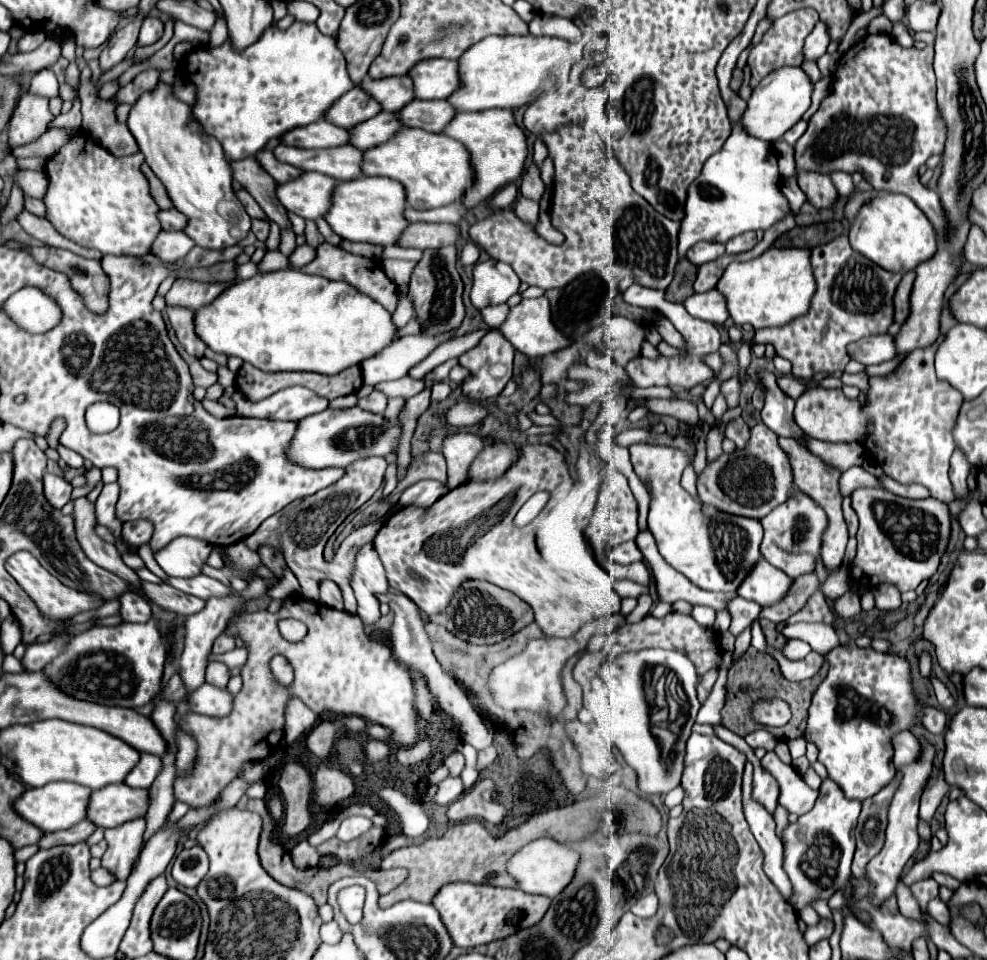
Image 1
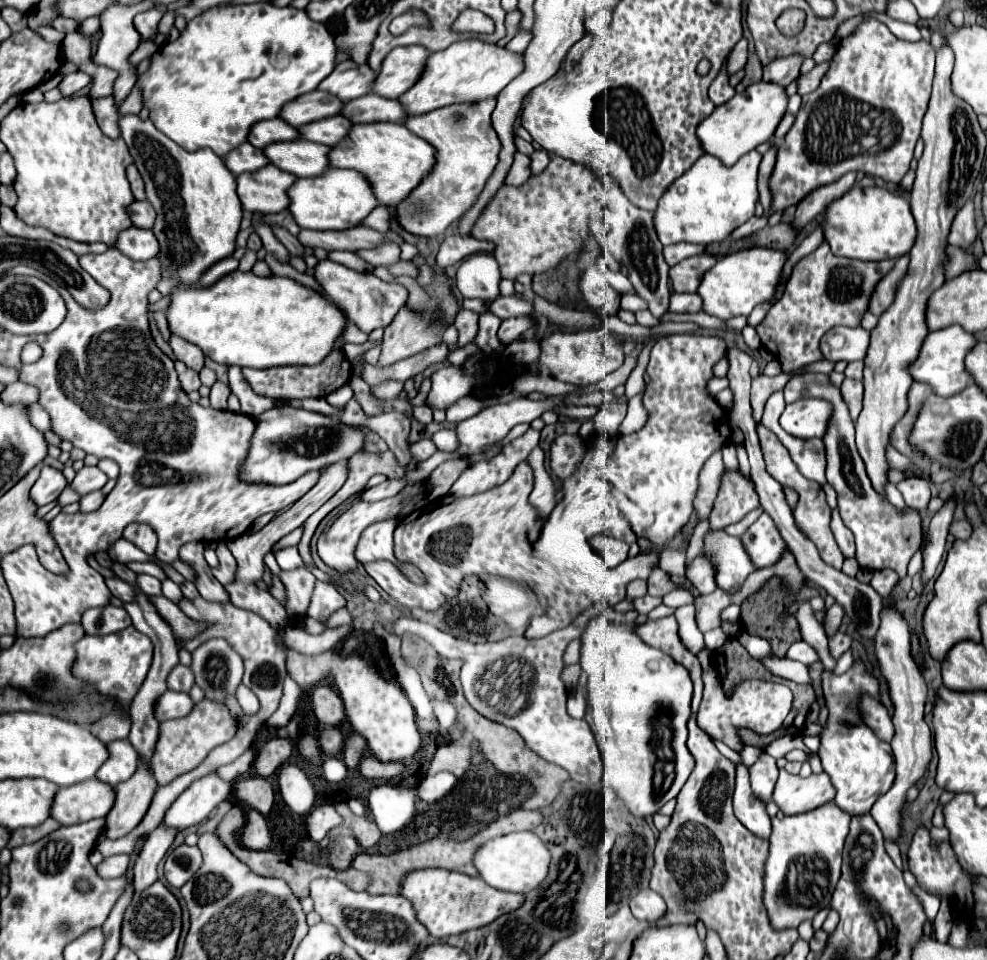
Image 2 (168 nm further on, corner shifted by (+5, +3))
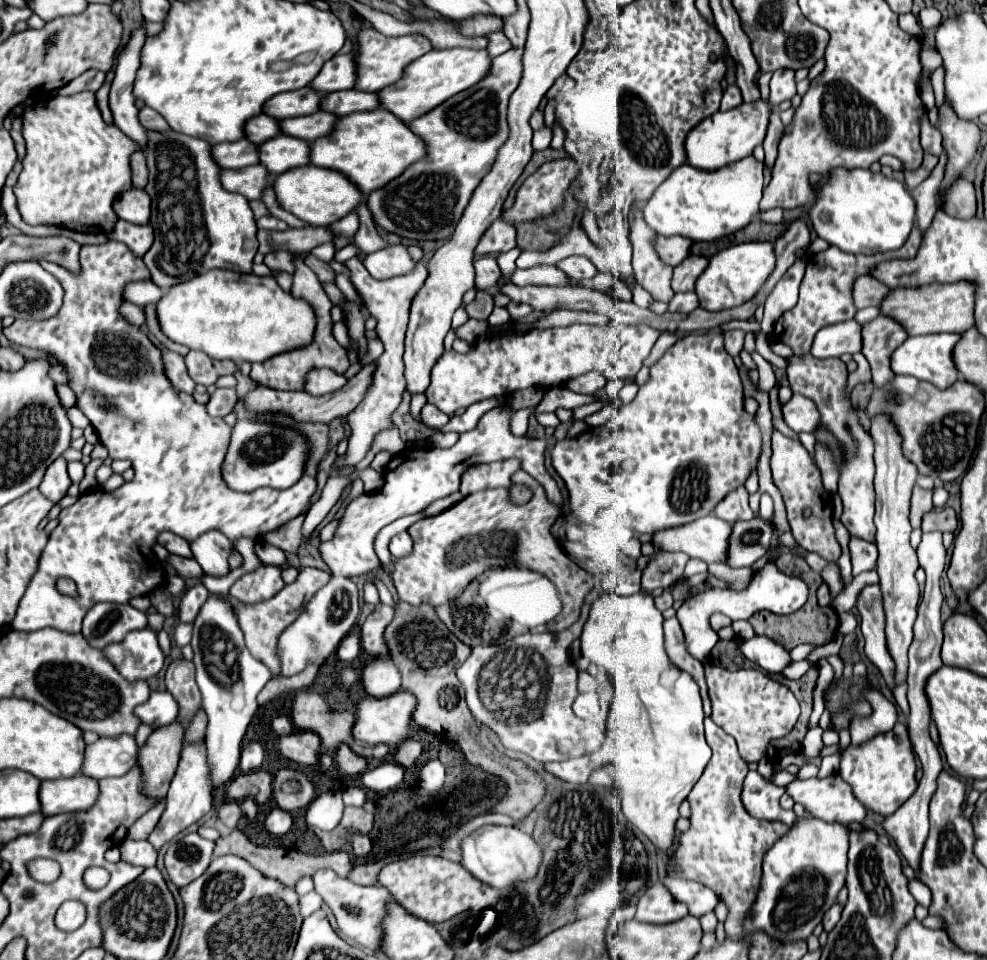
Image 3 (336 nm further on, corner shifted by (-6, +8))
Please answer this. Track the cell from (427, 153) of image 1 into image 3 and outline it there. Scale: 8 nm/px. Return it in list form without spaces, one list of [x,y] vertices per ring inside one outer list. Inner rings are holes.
[[[378,108],[376,112],[356,112],[352,116],[342,116],[336,120],[332,134],[310,142],[310,164],[344,174],[364,196],[388,184],[424,154],[426,146],[420,144],[420,138],[384,108]]]

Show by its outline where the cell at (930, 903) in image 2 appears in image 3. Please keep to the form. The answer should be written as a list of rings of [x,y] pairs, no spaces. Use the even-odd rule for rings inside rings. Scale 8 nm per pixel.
[[[908,880],[908,890],[910,890],[910,894],[916,898],[916,902],[918,904],[922,904],[922,906],[930,906],[930,890],[926,888],[926,884],[922,884],[922,882],[918,882],[918,880]]]

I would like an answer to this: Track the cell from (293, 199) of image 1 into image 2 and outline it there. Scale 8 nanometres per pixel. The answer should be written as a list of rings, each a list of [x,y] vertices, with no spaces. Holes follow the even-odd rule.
[[[267,165],[255,173],[241,173],[237,177],[237,195],[247,211],[281,213],[289,207],[289,189],[297,181],[291,173]]]

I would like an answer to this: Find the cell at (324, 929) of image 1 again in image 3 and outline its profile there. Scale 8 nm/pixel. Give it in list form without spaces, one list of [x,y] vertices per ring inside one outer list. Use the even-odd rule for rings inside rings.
[[[308,892],[308,894],[300,896],[300,914],[302,914],[302,916],[312,914],[314,910],[318,910],[318,908],[320,908],[320,904],[322,904],[320,896],[318,896],[316,892]]]

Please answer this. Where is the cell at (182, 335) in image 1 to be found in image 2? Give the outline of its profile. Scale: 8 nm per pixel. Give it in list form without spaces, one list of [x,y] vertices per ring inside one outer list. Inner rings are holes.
[[[171,335],[169,345],[175,351],[179,361],[183,361],[185,365],[189,365],[195,371],[201,371],[201,367],[203,367],[203,353],[201,353],[201,349],[197,349],[197,345],[187,343],[187,341],[183,341],[177,335]]]

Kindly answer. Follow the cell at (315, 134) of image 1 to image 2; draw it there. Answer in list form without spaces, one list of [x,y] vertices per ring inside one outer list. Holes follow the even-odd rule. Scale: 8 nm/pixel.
[[[277,117],[277,119],[269,119],[269,121],[259,121],[257,125],[253,125],[247,139],[249,139],[249,143],[263,149],[265,145],[271,145],[271,143],[277,143],[277,141],[301,139],[301,131]]]

